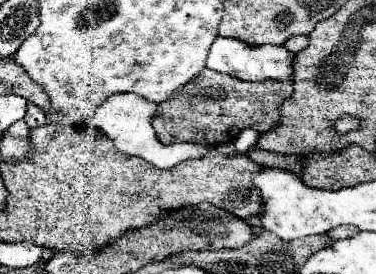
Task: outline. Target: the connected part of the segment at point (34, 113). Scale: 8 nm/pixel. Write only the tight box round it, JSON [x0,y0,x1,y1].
[24,104,46,128]

